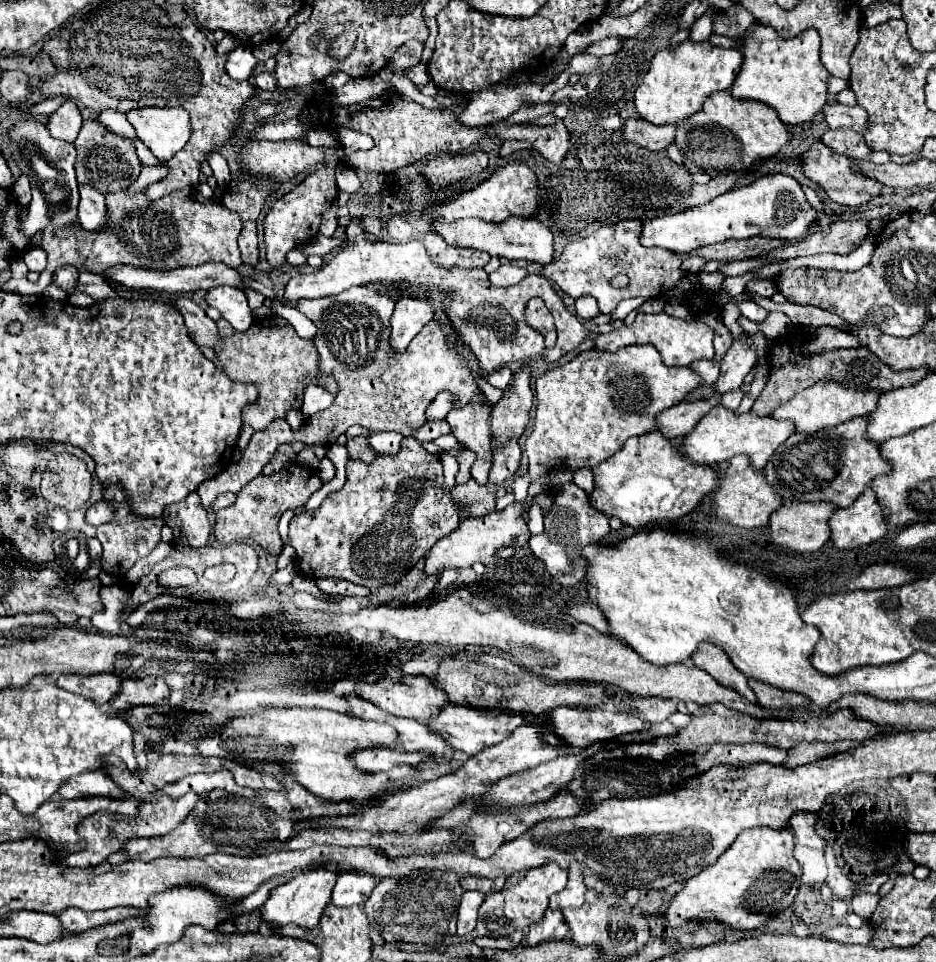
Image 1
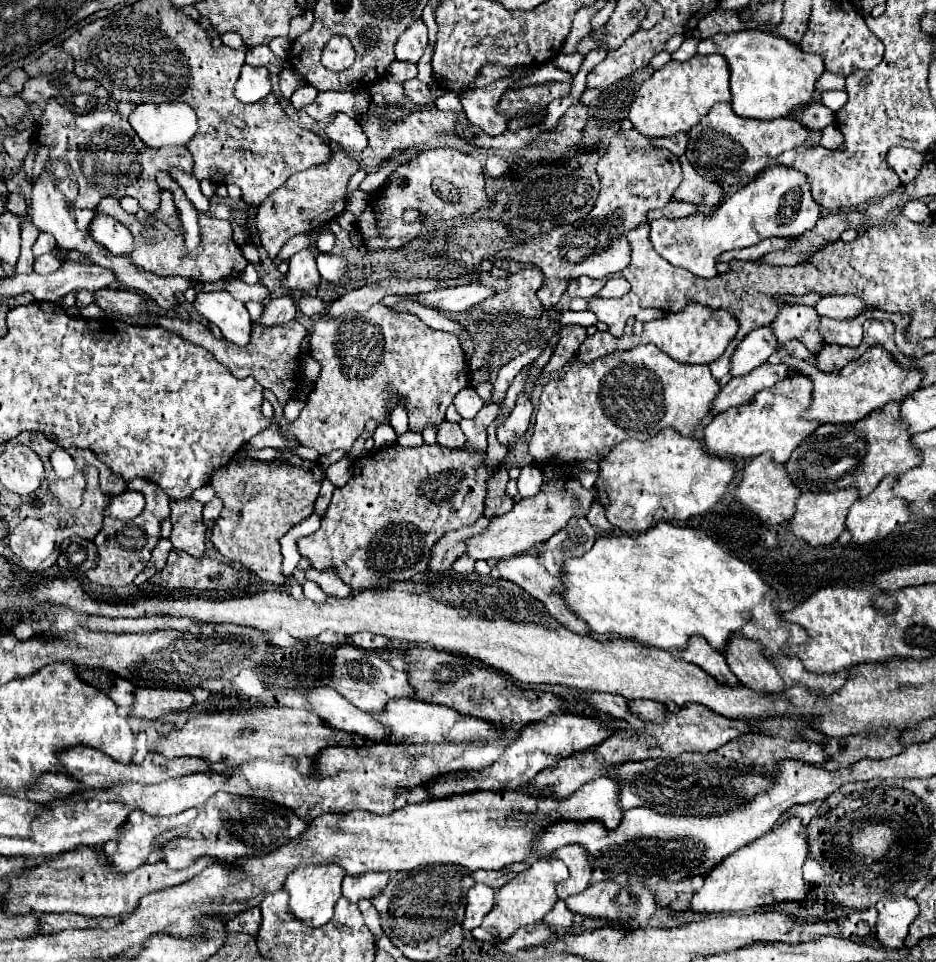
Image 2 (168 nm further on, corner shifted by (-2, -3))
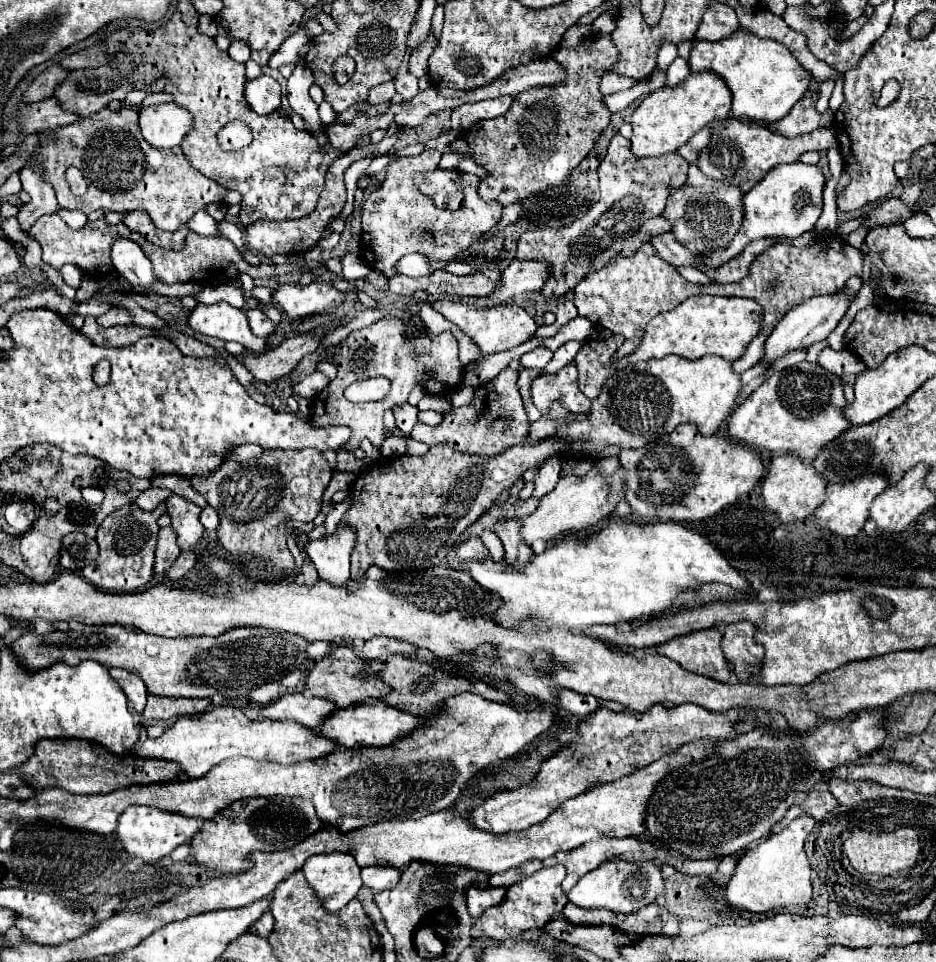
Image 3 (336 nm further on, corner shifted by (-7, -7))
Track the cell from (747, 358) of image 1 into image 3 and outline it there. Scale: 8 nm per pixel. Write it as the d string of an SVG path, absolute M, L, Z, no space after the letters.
M827 294L827 296L815 296L809 298L807 302L795 306L793 310L789 310L783 320L777 324L777 328L771 332L771 336L765 340L765 348L763 348L763 358L765 362L775 362L781 356L785 356L787 352L793 350L803 350L809 348L815 342L821 342L829 336L829 332L839 324L839 320L843 318L843 314L847 312L849 304L851 304L853 296L847 294Z

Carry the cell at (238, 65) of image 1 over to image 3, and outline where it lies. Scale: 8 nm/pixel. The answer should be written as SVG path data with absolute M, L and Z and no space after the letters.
M259 76L245 84L245 100L257 114L271 114L281 104L281 86L271 76Z

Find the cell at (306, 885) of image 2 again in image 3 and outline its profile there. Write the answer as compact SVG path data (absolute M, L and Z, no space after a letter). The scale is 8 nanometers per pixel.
M343 852L313 856L305 862L301 872L329 912L341 910L363 886L355 858Z

